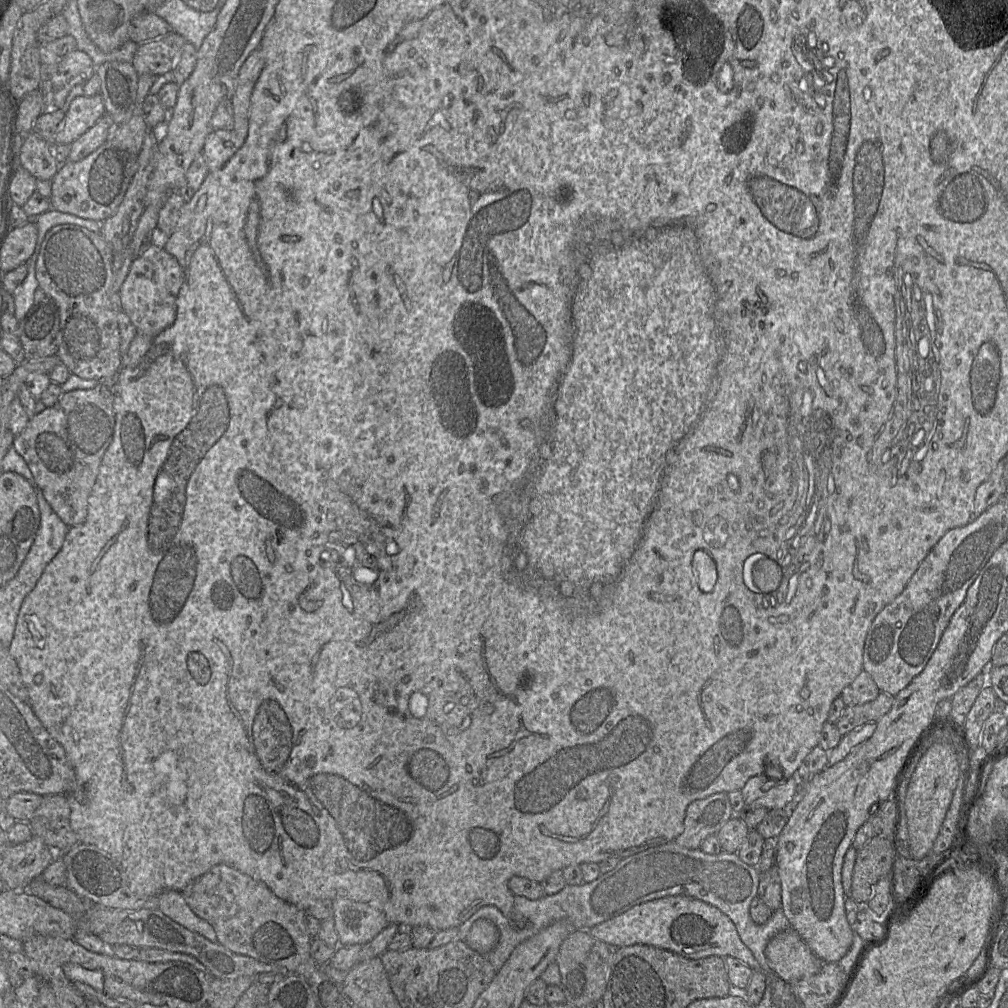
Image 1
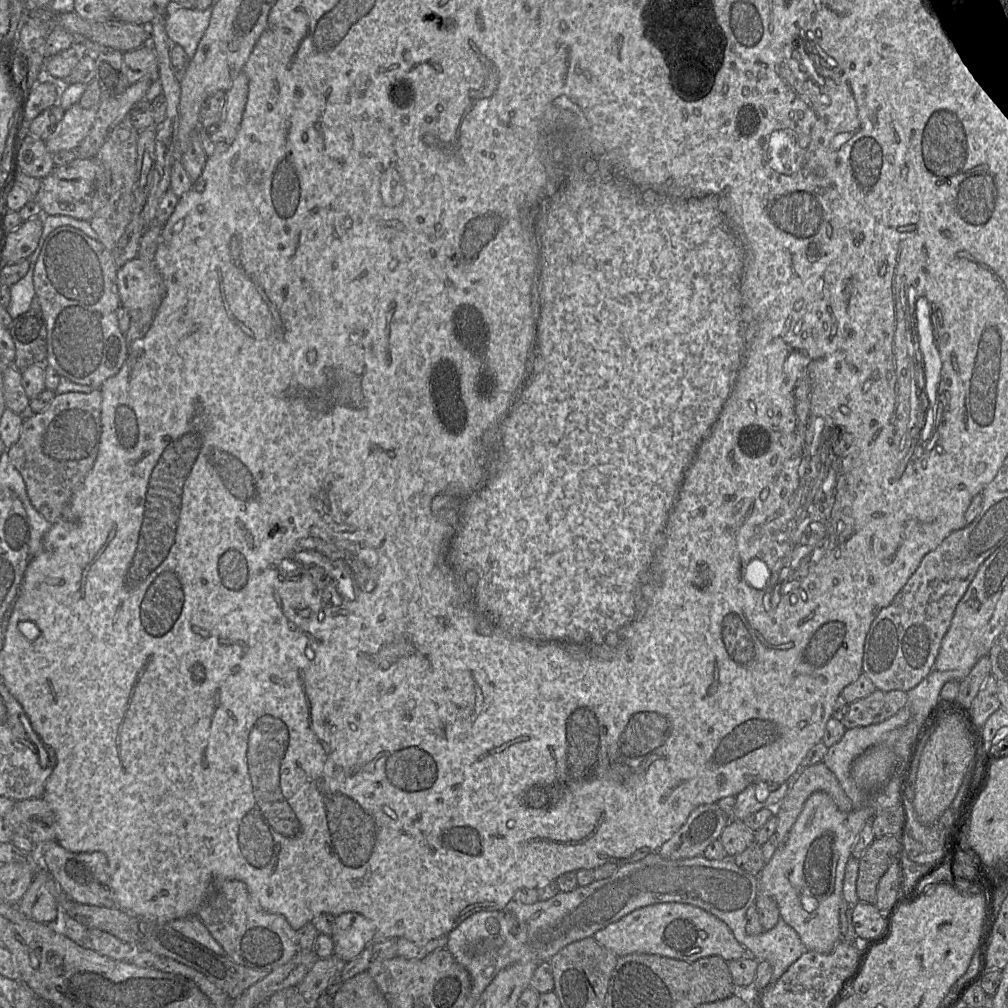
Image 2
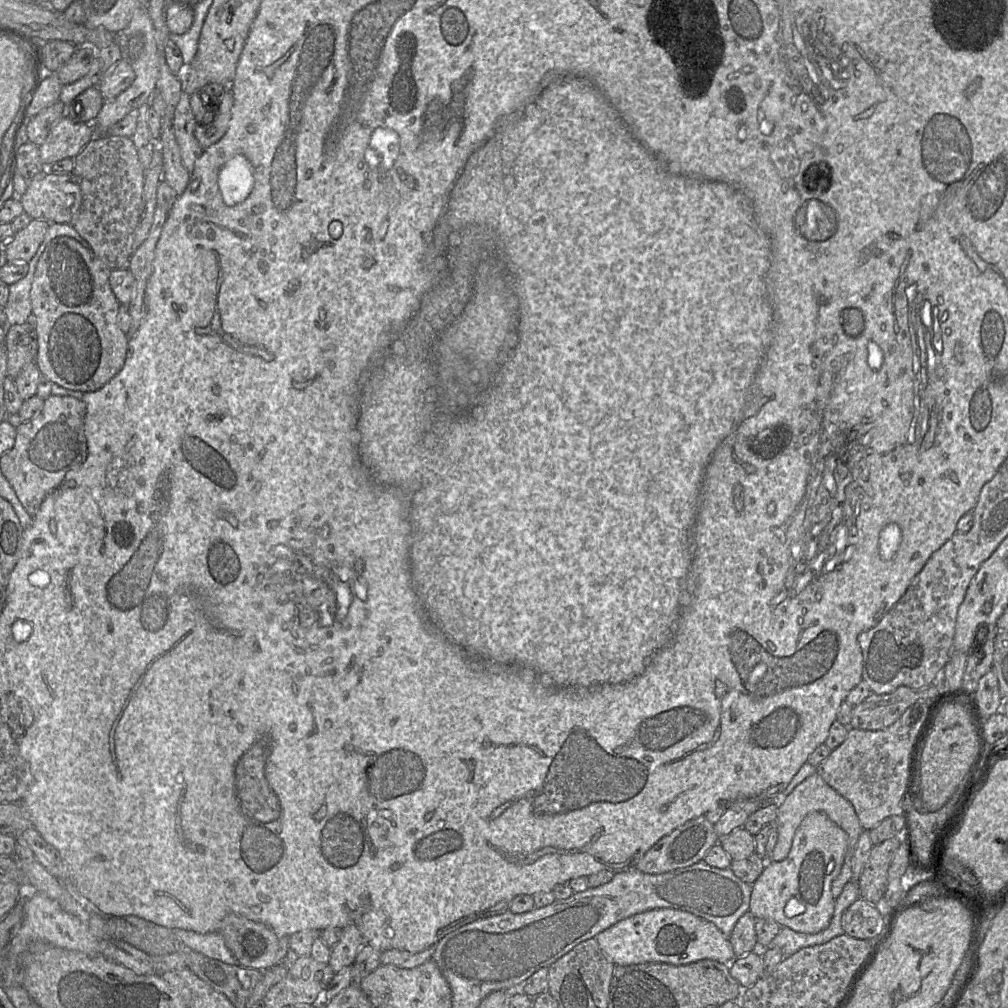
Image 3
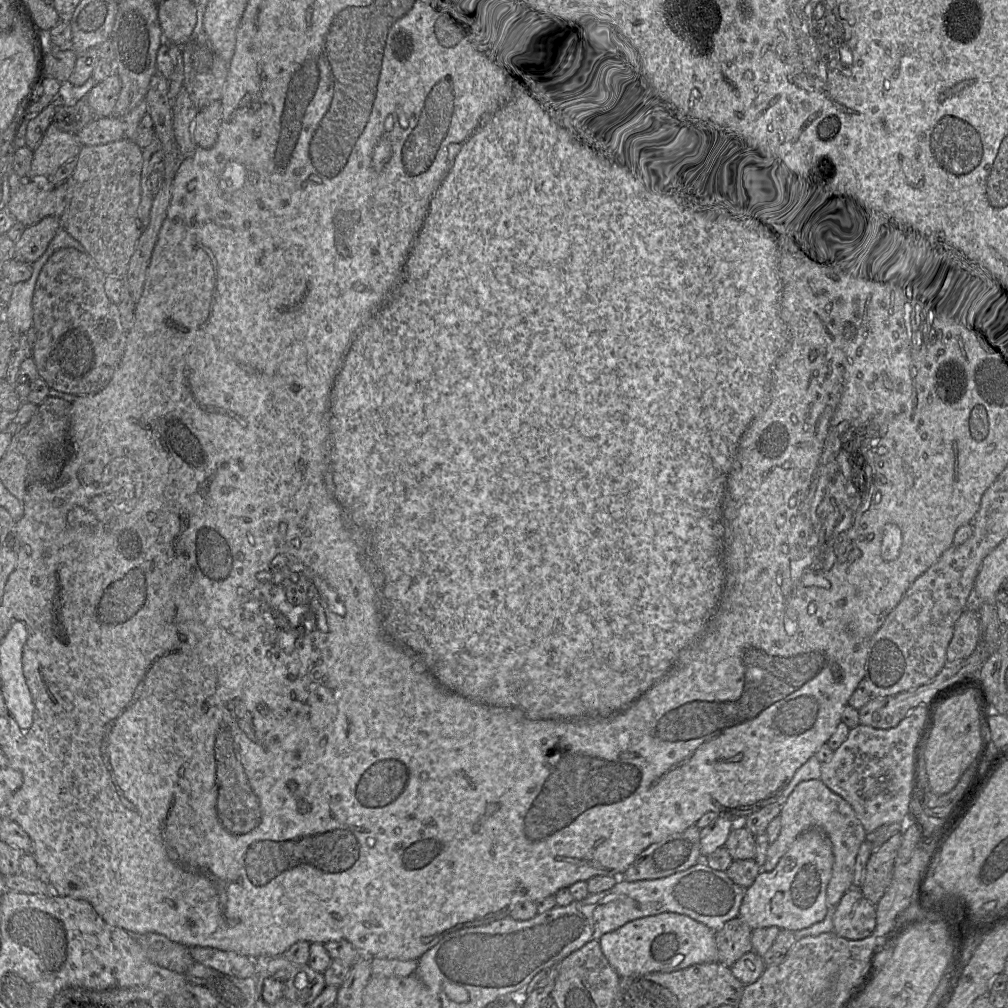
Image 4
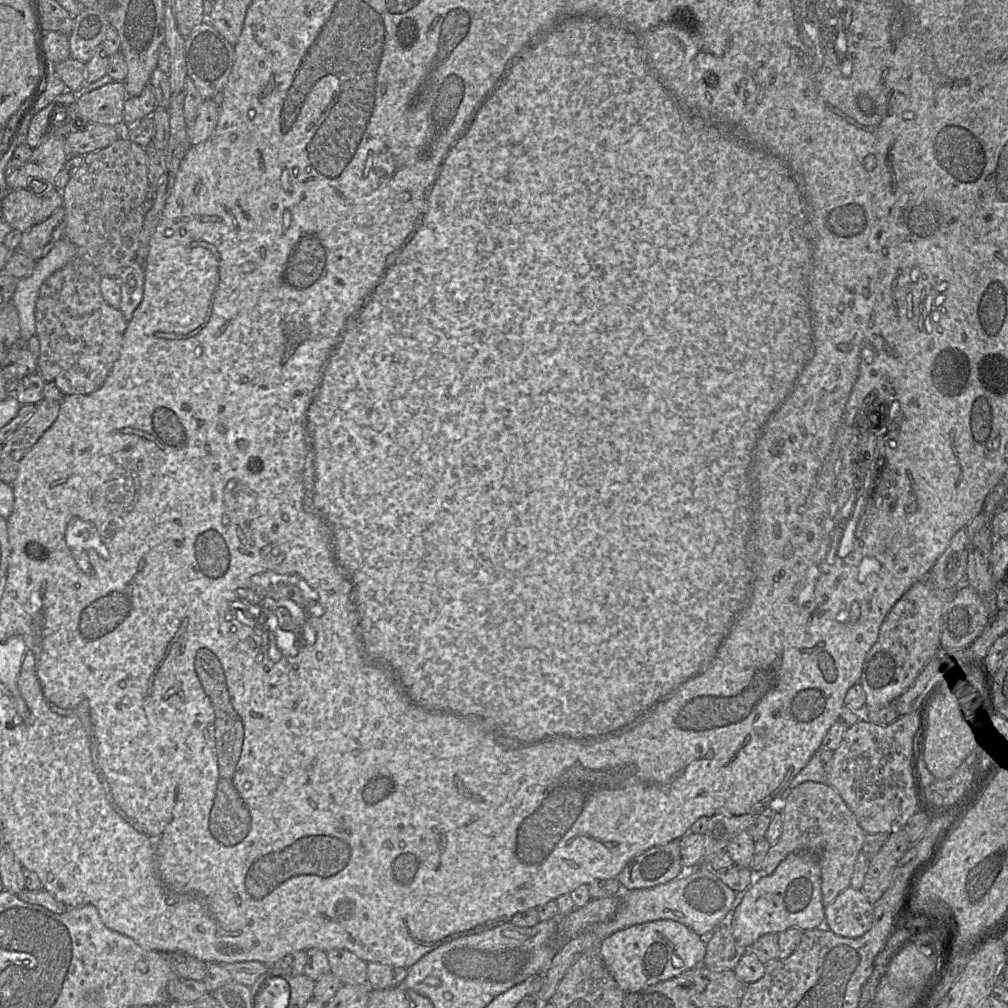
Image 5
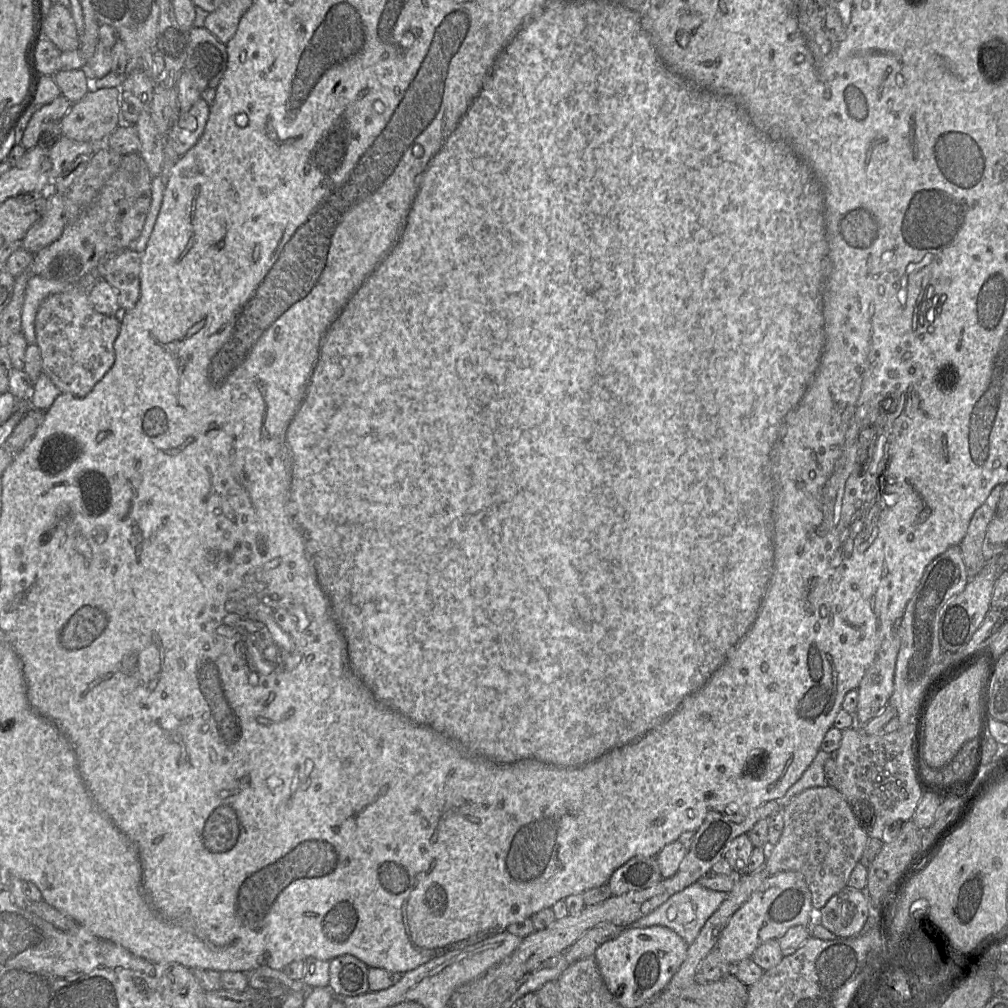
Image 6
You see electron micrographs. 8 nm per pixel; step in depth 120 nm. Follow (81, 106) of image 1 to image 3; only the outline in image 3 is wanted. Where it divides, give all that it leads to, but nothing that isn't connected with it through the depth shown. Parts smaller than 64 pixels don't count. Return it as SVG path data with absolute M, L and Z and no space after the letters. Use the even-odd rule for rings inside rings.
M62 116L51 128L45 142L39 146L39 155L45 167L64 158L75 158L78 153L96 136L92 123L73 122L67 116Z

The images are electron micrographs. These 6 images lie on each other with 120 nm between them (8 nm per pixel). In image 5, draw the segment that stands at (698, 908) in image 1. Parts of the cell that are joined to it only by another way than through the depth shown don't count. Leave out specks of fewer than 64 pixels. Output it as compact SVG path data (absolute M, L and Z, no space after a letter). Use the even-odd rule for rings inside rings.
M660 919L635 924L604 937L600 954L621 990L633 993L700 966L706 954L706 938L680 922Z

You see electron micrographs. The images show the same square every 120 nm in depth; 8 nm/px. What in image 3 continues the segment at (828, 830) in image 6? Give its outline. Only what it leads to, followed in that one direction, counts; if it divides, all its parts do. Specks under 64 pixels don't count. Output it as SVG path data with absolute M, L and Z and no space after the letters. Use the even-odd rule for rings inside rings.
M815 772L798 784L793 791L786 797L784 802L778 807L776 817L776 827L778 829L778 838L775 848L768 858L768 861L780 862L785 860L790 852L792 841L797 828L802 820L812 812L823 812L847 834L847 849L840 874L832 882L831 891L835 900L842 893L845 885L852 880L853 856L859 836L863 828L853 805L841 796L837 791L830 787L823 778Z

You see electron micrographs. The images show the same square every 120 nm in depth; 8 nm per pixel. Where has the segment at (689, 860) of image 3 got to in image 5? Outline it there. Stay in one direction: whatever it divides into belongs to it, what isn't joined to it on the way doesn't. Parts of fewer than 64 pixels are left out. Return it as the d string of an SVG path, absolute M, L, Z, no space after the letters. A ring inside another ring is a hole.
M680 839L654 846L632 858L617 875L626 890L651 888L683 874Z

